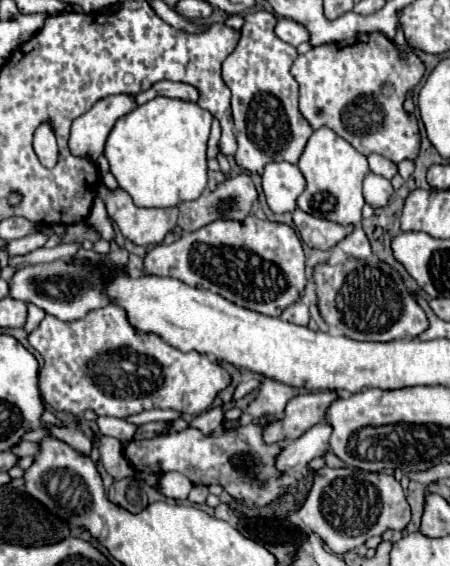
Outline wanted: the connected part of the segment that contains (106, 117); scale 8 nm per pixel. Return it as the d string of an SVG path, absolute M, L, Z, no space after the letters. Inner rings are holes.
M116 94L116 96L106 96L98 100L88 112L78 116L72 122L70 130L70 152L74 156L86 158L90 162L96 162L98 156L104 152L104 144L108 138L108 132L112 130L114 122L120 116L126 116L136 108L136 102L132 96Z

